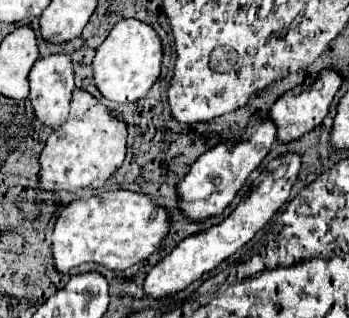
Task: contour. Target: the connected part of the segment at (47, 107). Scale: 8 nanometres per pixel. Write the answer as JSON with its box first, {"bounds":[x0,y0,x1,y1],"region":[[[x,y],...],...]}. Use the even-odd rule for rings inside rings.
{"bounds":[28,53,74,129],"region":[[[66,53],[46,55],[46,57],[38,59],[38,63],[34,63],[28,79],[30,79],[30,101],[32,101],[32,107],[34,107],[34,113],[38,115],[38,119],[42,123],[50,125],[52,129],[58,129],[70,113],[70,99],[72,99],[72,93],[74,93],[72,57],[66,55]]]}

